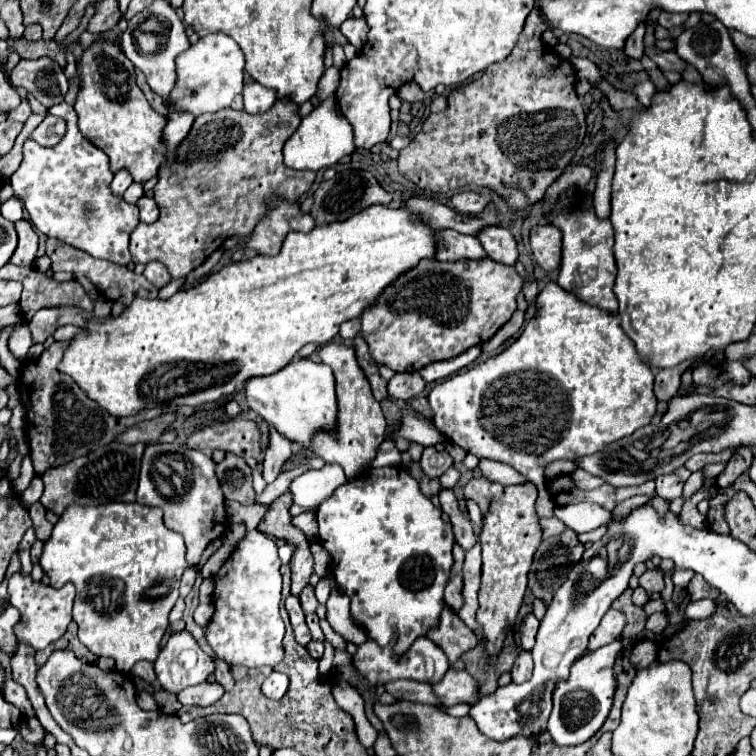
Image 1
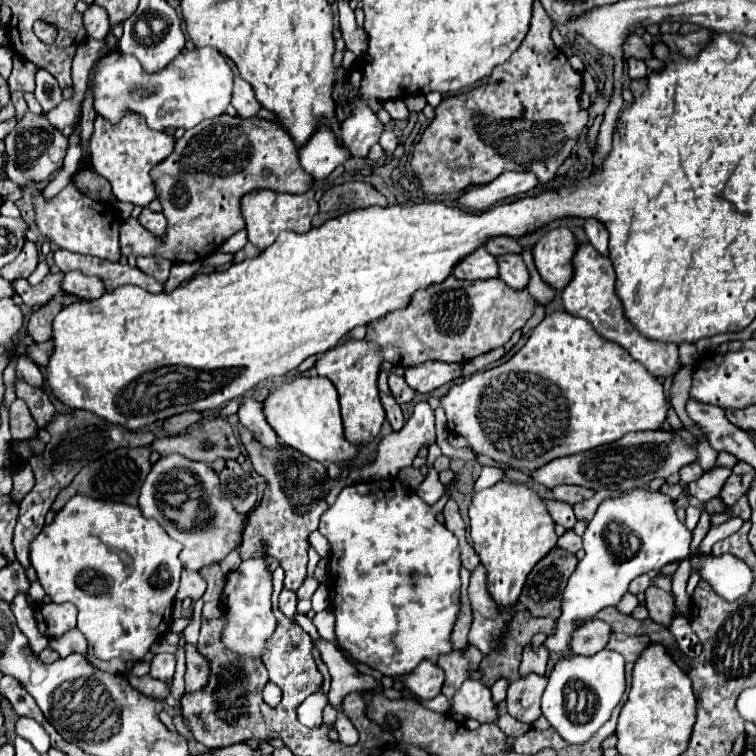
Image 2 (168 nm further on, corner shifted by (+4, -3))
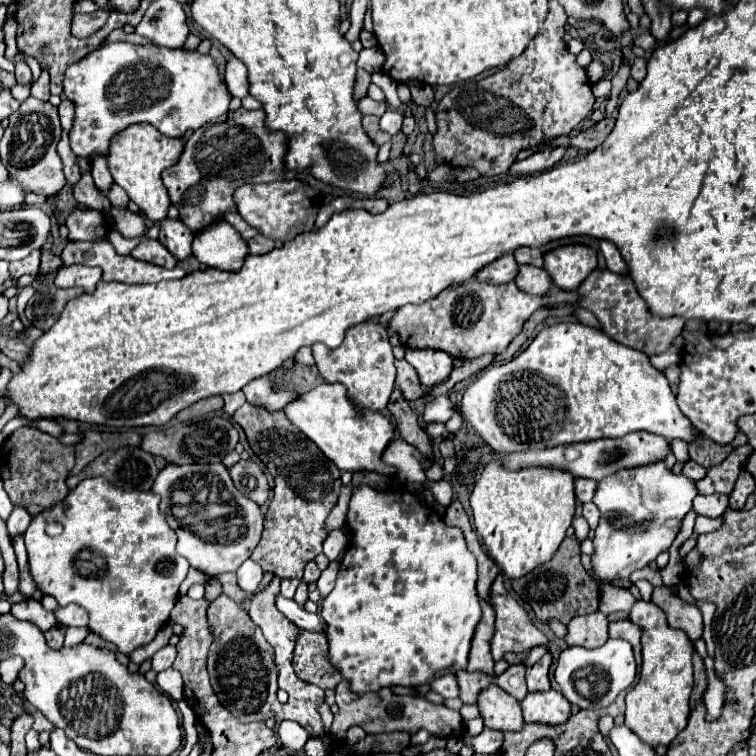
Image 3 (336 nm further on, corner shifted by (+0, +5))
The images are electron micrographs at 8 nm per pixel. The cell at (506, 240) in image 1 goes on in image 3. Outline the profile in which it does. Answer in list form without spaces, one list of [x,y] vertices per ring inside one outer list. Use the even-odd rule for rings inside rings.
[[[520,265],[520,273],[516,277],[516,285],[530,295],[548,295],[552,289],[552,279],[544,269],[534,265]]]

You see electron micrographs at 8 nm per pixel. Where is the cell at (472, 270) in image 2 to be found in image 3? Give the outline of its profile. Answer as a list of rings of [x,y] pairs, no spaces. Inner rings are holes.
[[[502,255],[494,263],[486,265],[484,269],[480,269],[476,279],[484,281],[484,283],[492,283],[492,285],[504,285],[504,283],[514,281],[516,273],[518,273],[516,259],[512,255]]]

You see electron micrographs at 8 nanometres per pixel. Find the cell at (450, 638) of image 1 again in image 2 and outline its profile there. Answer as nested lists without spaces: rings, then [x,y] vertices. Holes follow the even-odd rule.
[[[466,645],[464,651],[452,649],[452,653],[444,653],[444,657],[440,657],[440,661],[438,661],[438,665],[446,673],[442,693],[446,697],[452,697],[456,693],[456,689],[462,685],[462,681],[468,677],[466,673],[478,669],[480,659],[482,659],[482,653],[474,645]]]

